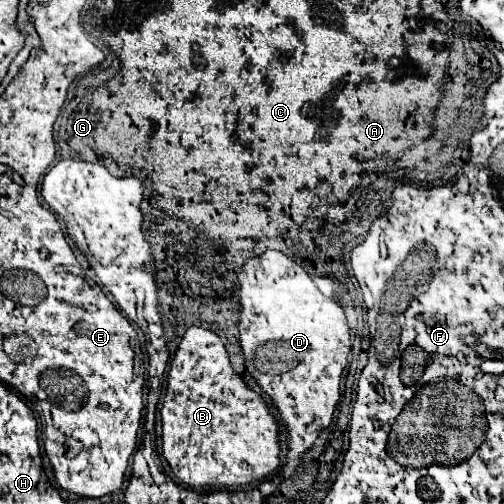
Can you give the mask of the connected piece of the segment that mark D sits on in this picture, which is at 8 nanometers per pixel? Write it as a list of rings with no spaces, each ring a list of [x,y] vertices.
[[[265,251],[263,255],[249,259],[239,273],[239,283],[239,339],[245,355],[245,367],[249,375],[257,379],[261,389],[271,395],[273,405],[289,429],[289,451],[281,473],[275,477],[279,483],[283,479],[289,479],[301,467],[303,455],[313,447],[317,431],[309,431],[309,425],[315,419],[331,423],[333,411],[341,399],[341,375],[347,365],[347,353],[351,349],[349,325],[339,301],[325,297],[317,289],[313,277],[281,251]]]

